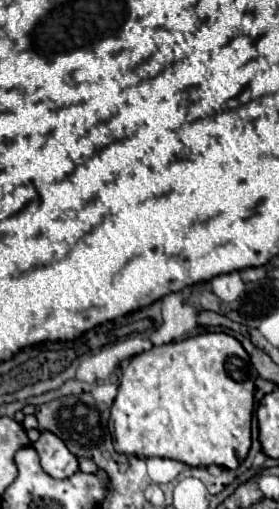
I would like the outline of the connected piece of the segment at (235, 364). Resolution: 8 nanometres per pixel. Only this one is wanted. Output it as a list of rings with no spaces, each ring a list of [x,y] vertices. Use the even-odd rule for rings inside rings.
[[[206,333],[206,335],[188,337],[184,341],[152,347],[150,351],[144,351],[144,353],[132,357],[130,363],[124,367],[122,381],[120,381],[120,387],[118,387],[118,395],[116,395],[114,403],[112,403],[110,414],[109,420],[113,425],[114,449],[118,453],[140,455],[140,457],[168,457],[168,459],[182,461],[182,463],[186,463],[190,467],[220,465],[220,467],[226,467],[226,469],[236,469],[246,459],[246,453],[248,453],[252,442],[251,423],[254,414],[254,377],[252,377],[250,357],[244,351],[244,347],[240,345],[240,341],[236,341],[234,337],[230,337],[226,333]]]

